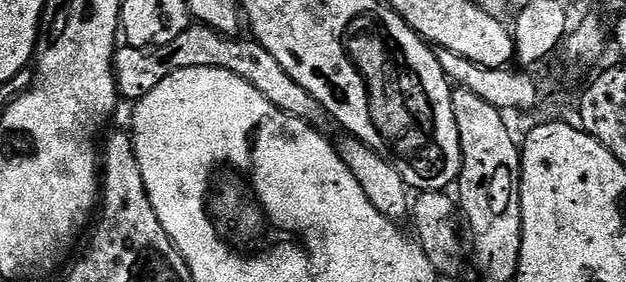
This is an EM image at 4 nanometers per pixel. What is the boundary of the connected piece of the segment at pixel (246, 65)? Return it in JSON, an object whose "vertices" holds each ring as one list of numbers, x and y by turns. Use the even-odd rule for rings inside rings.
{"vertices":[[200,23,190,24,183,35,178,35,176,39,171,39,171,43,163,43,159,47,150,49,136,49,130,45,118,48,117,56,113,59,113,68,117,75,117,91,122,98,125,97,130,103,141,101,148,93,155,91,167,75,175,75,175,71,187,71,191,67,211,67,212,69,222,69,231,71,239,75,255,91,259,91,279,111,287,115,297,117,301,121,314,127,321,127,327,121,325,108,307,91,307,87,299,87,287,71,283,71,282,65,275,60,275,55,267,51,255,39,245,40,242,36,228,37,211,27]]}

